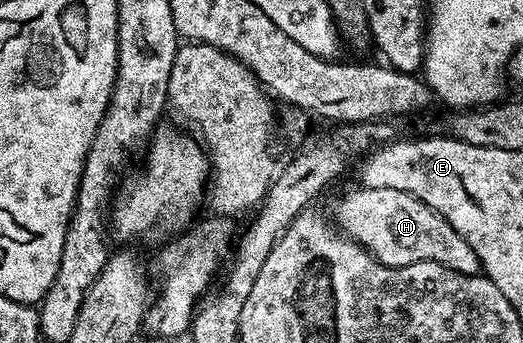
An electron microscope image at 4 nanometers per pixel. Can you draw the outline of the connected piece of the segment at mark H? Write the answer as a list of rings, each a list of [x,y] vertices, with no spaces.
[[[356,186],[336,204],[334,223],[345,236],[360,244],[378,262],[387,268],[401,268],[417,262],[433,260],[455,272],[475,276],[481,271],[480,259],[474,250],[430,206],[418,198],[393,188],[366,188]]]

